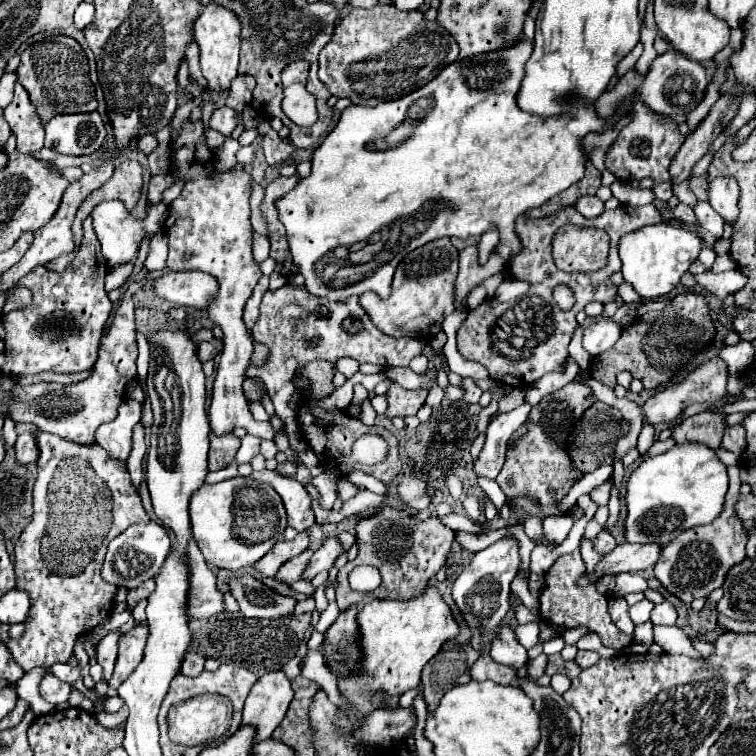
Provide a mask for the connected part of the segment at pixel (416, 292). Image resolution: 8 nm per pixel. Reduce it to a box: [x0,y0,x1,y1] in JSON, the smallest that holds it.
[359,238,459,338]

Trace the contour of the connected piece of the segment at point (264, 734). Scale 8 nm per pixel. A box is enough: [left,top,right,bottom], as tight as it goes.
[241,670,291,742]

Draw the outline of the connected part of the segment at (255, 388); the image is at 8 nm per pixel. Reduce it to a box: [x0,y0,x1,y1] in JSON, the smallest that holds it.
[243,378,263,400]

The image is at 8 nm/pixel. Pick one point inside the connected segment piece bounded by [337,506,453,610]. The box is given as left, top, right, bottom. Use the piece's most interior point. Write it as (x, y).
(408, 553)

